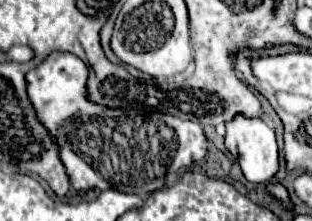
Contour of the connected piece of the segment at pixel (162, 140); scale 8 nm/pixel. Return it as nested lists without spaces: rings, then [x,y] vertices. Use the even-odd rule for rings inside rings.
[[[51,52],[39,66],[31,68],[25,76],[27,96],[37,112],[39,122],[47,128],[49,136],[57,144],[59,158],[65,166],[71,186],[77,192],[99,188],[99,190],[129,192],[147,198],[151,192],[167,184],[169,170],[171,170],[171,182],[175,182],[177,174],[189,170],[195,162],[199,162],[207,154],[209,142],[207,136],[203,134],[201,124],[191,120],[181,120],[177,116],[163,114],[163,112],[145,114],[139,110],[107,108],[95,104],[87,98],[87,78],[89,78],[87,64],[71,52]]]

